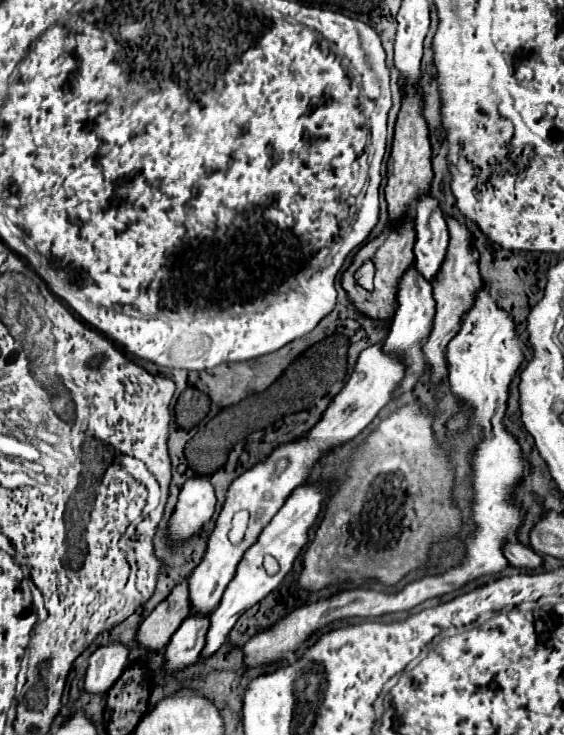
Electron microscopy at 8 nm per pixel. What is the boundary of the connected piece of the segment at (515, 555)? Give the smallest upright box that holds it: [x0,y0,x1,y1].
[502,540,542,568]

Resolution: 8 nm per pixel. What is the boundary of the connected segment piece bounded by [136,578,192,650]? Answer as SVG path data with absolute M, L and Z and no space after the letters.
M188 578L178 582L168 598L160 602L152 614L142 622L138 630L138 642L146 648L160 650L168 644L170 636L176 632L178 624L192 612L190 598L188 598Z

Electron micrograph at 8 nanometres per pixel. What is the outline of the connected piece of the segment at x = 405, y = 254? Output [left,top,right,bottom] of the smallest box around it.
[342,220,414,324]

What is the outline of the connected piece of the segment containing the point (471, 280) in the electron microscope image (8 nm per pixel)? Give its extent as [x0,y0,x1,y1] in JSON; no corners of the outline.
[424,218,482,386]

